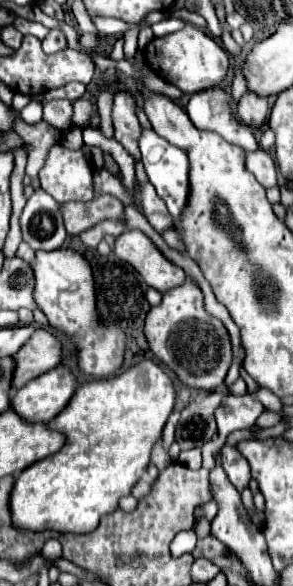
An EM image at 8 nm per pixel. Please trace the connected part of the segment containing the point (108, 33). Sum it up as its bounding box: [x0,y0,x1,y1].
[92,17,144,37]

